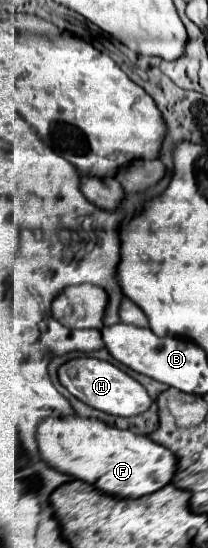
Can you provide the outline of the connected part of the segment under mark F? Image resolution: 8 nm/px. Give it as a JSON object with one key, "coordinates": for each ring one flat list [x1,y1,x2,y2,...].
{"coordinates":[[78,415,48,417,38,425,36,441,42,461,52,469,82,479,114,497,142,497,172,481,176,471,174,455,144,435,122,431,98,419]]}

